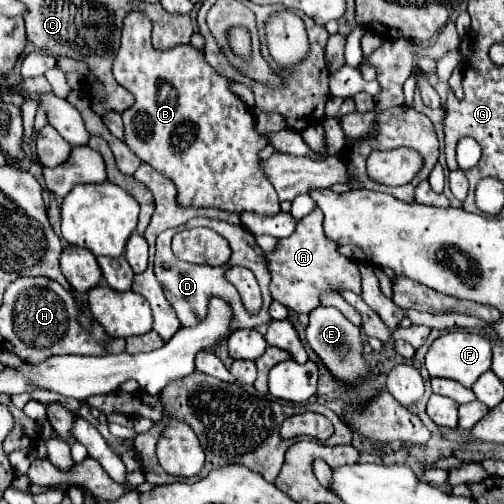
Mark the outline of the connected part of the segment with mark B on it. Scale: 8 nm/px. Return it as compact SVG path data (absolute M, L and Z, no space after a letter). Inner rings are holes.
M138 11L126 15L122 25L120 49L112 65L116 81L136 95L136 103L122 113L124 141L130 151L134 151L140 161L152 165L176 185L176 203L180 207L210 207L220 211L232 211L238 215L278 215L280 201L270 179L266 179L260 159L260 151L266 147L266 137L256 131L248 107L230 91L230 81L220 77L204 61L204 53L194 49L192 45L156 51L150 43L150 33L152 23L150 19L146 19L146 15Z

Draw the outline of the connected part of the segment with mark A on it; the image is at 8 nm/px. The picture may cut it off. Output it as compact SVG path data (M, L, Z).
M314 209L310 215L302 217L296 225L296 231L286 237L280 239L278 247L274 253L266 255L270 273L272 273L272 283L270 283L270 293L272 299L280 301L282 305L286 305L288 309L300 311L300 313L310 313L314 307L320 305L318 295L322 289L334 289L334 287L344 287L350 289L354 293L360 293L360 271L358 265L348 259L342 257L336 251L336 243L332 243L330 239L326 239L324 231L322 231L322 211Z

